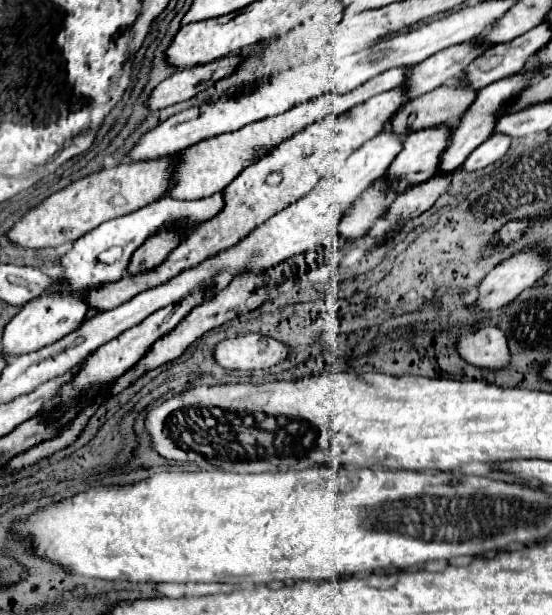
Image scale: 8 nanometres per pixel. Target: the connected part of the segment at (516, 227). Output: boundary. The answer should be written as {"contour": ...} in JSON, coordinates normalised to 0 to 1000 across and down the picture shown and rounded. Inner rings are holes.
{"contour":[[[947,354],[947,358],[929,358],[929,361],[915,364],[915,367],[904,374],[904,387],[908,387],[911,393],[926,393],[926,390],[940,387],[940,380],[944,380],[955,367],[962,367],[962,364],[966,364],[966,358],[955,358],[955,354]]]}

